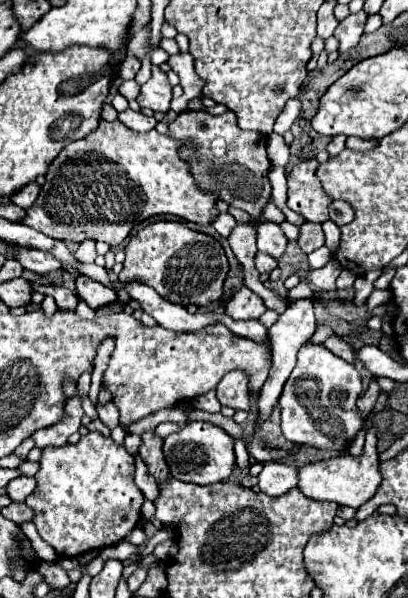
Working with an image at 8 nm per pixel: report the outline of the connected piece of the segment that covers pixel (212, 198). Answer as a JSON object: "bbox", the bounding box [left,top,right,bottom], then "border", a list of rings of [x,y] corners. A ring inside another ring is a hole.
{"bbox":[20,121,218,247],"border":[[[100,121],[100,127],[86,135],[84,139],[78,139],[70,145],[66,145],[58,157],[52,161],[46,181],[40,189],[38,199],[30,209],[26,209],[26,217],[20,219],[20,223],[46,233],[52,239],[60,241],[104,241],[110,247],[120,245],[134,225],[154,217],[154,215],[176,215],[184,221],[192,221],[198,225],[208,225],[218,217],[216,201],[218,195],[210,191],[202,191],[192,177],[190,165],[182,159],[180,149],[182,141],[160,135],[156,129],[148,133],[138,133],[122,125],[120,121]]]}

